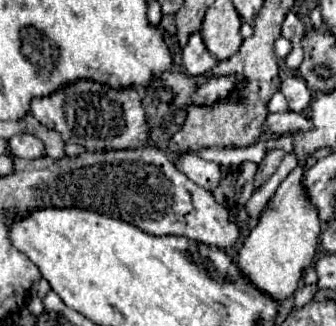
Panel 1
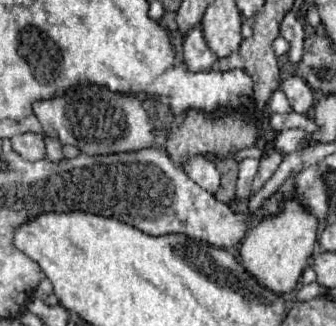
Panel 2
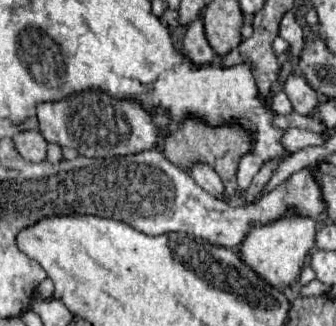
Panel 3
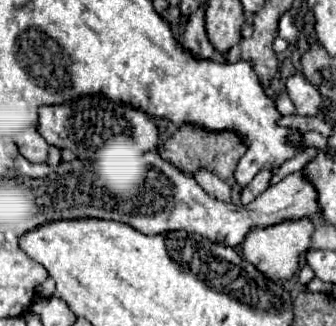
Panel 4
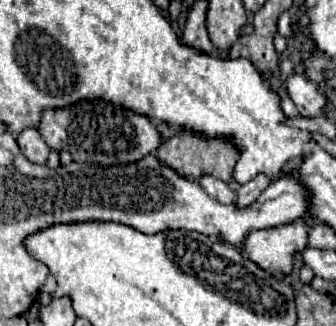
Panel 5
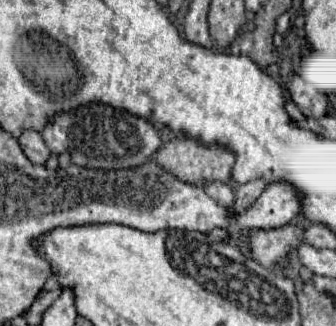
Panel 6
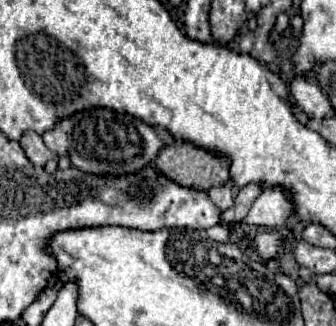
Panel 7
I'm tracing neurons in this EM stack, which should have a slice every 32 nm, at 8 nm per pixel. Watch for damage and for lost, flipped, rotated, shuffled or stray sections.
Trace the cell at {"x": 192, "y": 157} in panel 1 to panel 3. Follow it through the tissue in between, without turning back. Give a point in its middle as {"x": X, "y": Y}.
{"x": 204, "y": 176}

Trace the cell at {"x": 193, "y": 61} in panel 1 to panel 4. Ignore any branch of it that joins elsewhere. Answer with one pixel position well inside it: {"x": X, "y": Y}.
{"x": 195, "y": 39}

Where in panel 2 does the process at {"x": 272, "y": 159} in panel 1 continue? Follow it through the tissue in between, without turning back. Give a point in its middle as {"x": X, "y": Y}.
{"x": 269, "y": 167}

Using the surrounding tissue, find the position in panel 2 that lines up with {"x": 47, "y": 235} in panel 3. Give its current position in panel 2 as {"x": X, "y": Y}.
{"x": 47, "y": 235}

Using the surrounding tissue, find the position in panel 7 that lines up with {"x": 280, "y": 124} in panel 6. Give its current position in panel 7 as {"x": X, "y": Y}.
{"x": 280, "y": 124}

